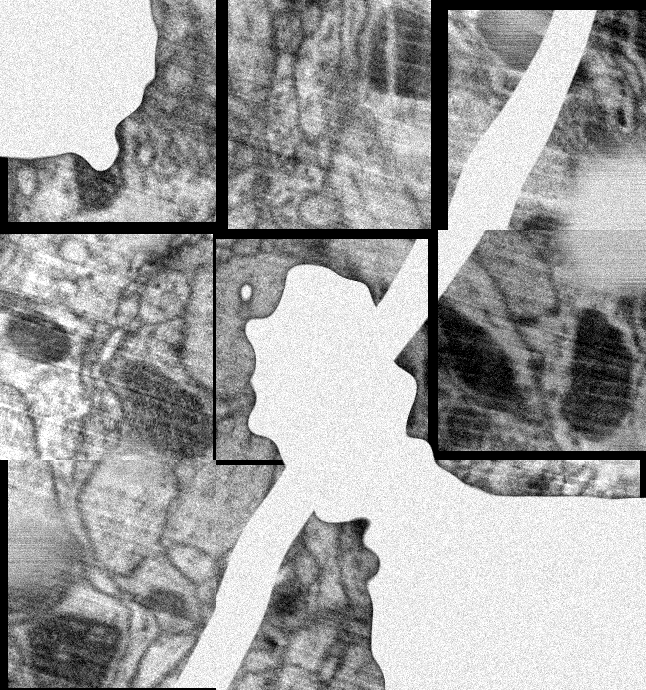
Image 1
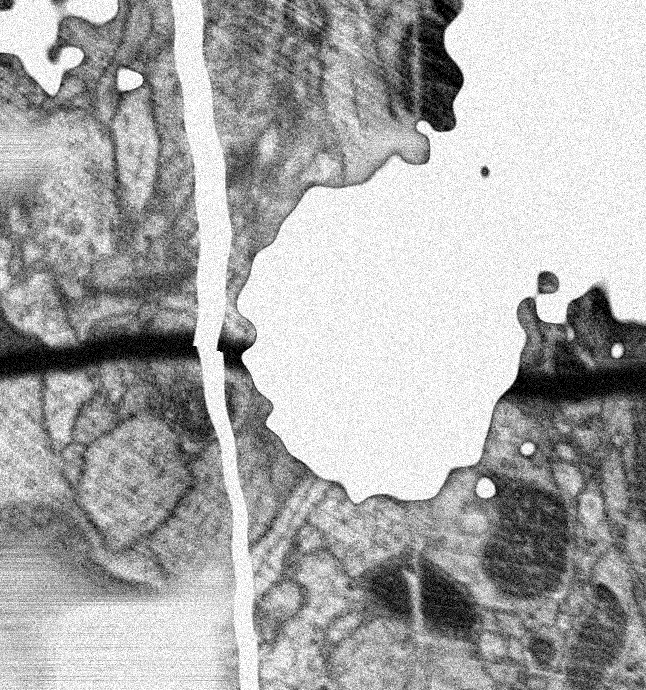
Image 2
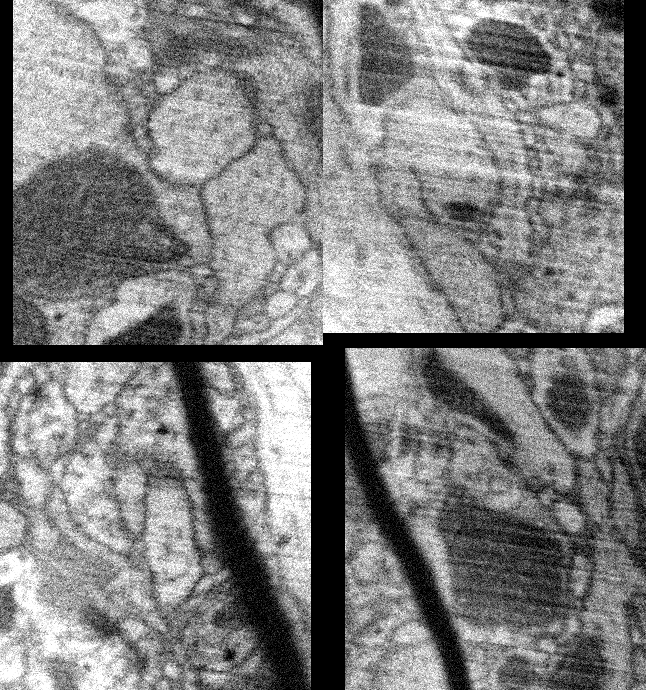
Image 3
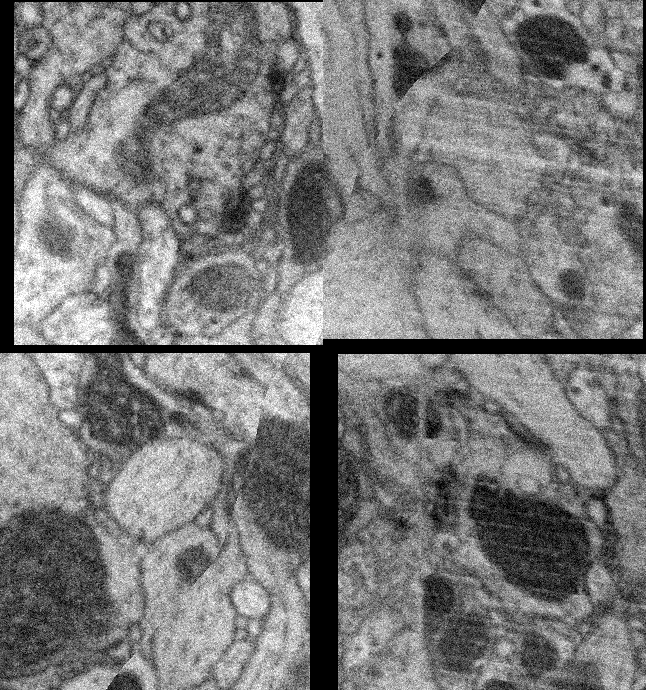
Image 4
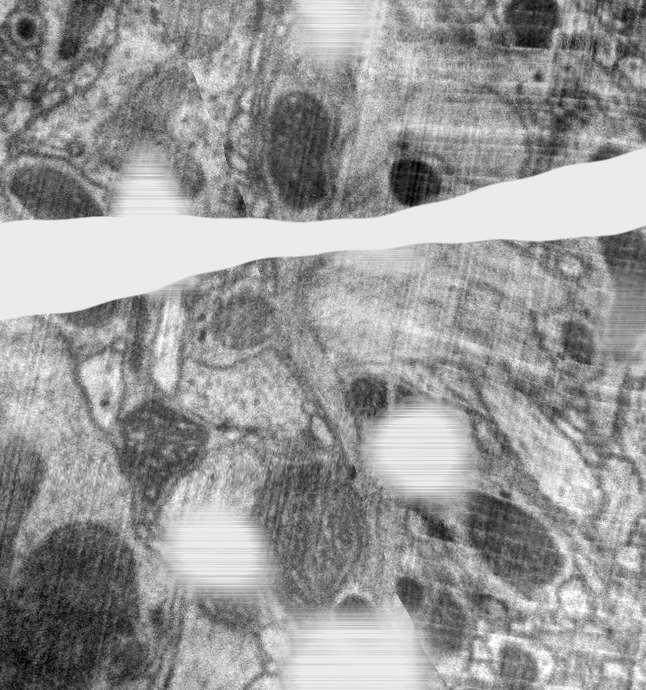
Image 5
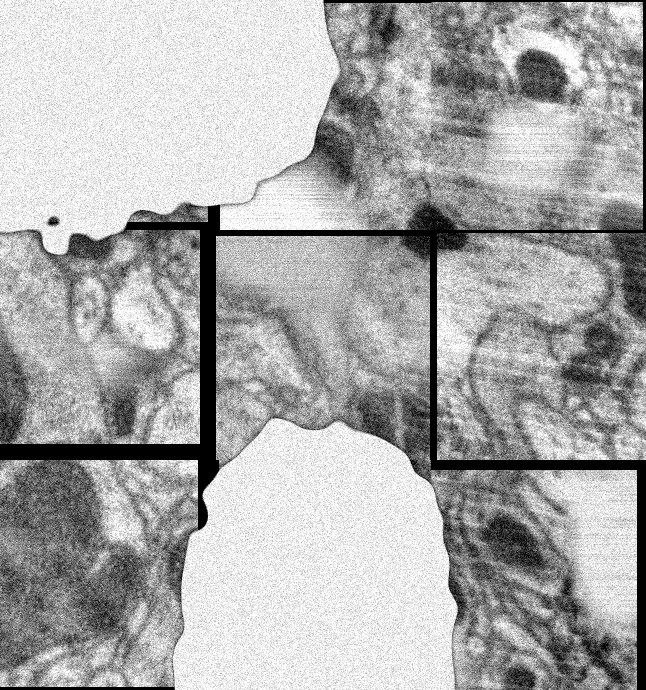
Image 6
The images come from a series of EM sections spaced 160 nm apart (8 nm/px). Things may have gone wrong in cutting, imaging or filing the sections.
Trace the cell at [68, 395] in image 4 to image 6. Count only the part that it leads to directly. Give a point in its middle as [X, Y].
[89, 305]

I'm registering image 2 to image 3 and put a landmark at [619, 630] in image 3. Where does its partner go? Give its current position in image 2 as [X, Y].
[629, 601]

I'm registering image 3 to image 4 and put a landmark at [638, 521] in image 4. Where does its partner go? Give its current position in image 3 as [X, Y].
[621, 535]

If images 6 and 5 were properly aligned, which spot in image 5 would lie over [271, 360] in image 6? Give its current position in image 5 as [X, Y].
[285, 393]

